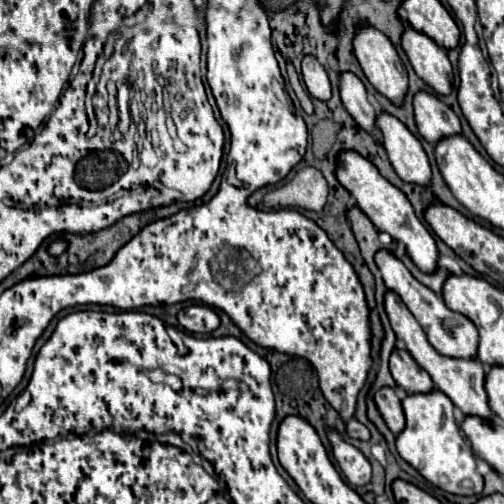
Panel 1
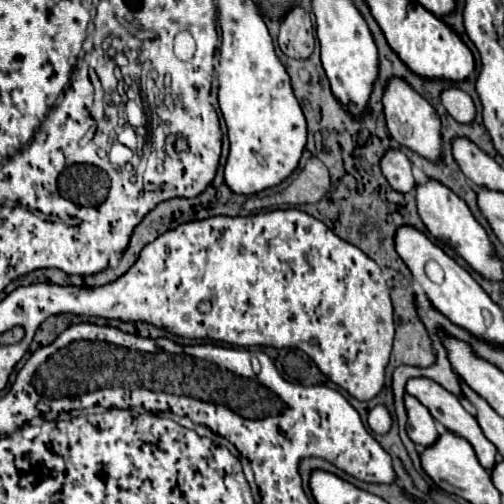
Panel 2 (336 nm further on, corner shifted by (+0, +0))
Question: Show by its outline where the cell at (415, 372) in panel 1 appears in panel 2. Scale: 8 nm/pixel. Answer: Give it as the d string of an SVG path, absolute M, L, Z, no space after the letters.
M412 378L412 380L408 380L406 392L408 392L410 396L418 398L418 400L430 410L430 414L434 416L434 420L440 422L446 430L450 430L452 434L456 434L456 436L460 436L460 438L464 438L464 440L468 440L468 442L472 444L472 448L476 450L480 464L482 464L486 470L492 470L492 468L494 468L494 464L496 464L496 454L498 454L496 446L484 436L484 432L482 432L478 420L476 420L472 414L468 414L468 412L464 410L464 406L460 404L460 400L458 400L454 394L450 394L450 392L444 390L440 384L436 384L434 380L428 380L428 378Z

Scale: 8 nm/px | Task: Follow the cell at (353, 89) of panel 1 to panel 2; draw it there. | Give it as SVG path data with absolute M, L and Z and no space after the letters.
M388 150L380 166L388 184L396 192L412 192L416 188L416 180L412 176L412 164L400 150Z

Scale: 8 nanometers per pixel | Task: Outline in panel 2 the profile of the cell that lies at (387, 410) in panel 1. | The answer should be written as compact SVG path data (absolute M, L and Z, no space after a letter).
M406 394L404 396L404 404L408 410L408 436L414 444L422 446L422 448L430 448L436 440L438 440L438 430L436 430L436 422L432 418L432 414L428 412L428 408L424 404L420 404L414 396Z

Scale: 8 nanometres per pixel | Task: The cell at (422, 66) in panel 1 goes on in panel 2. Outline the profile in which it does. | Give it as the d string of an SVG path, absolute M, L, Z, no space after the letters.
M448 88L442 92L442 104L448 114L460 124L472 124L476 118L476 106L472 98L460 88Z

